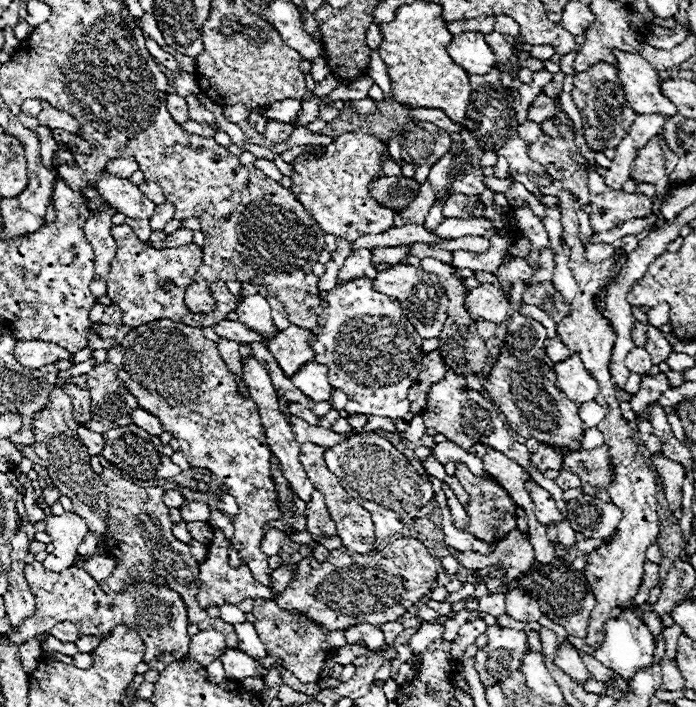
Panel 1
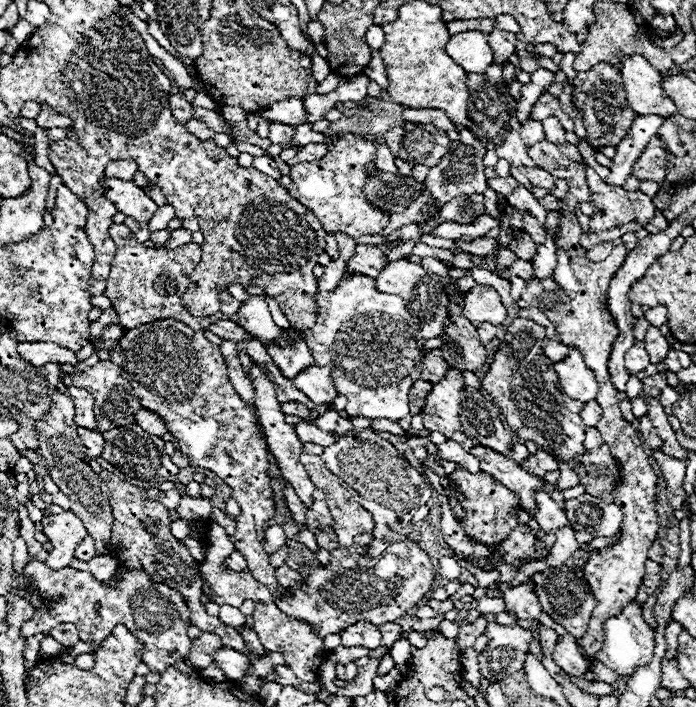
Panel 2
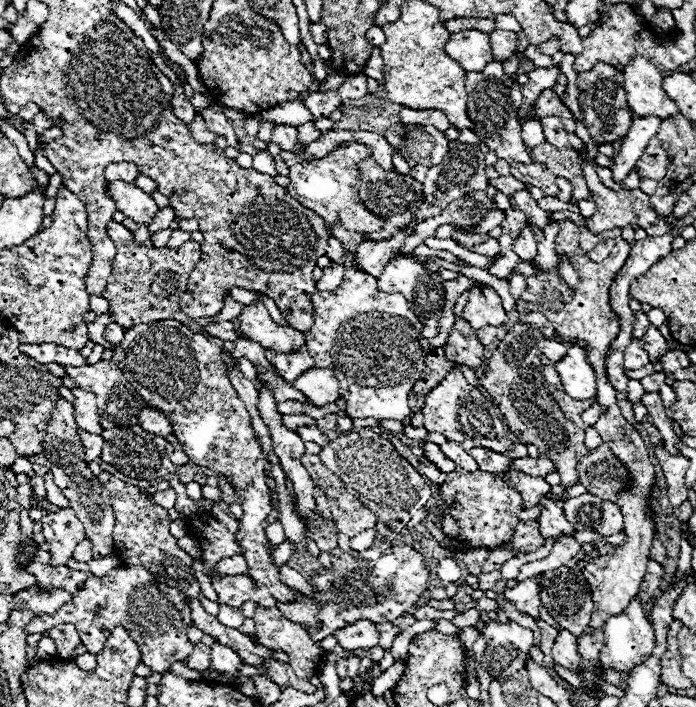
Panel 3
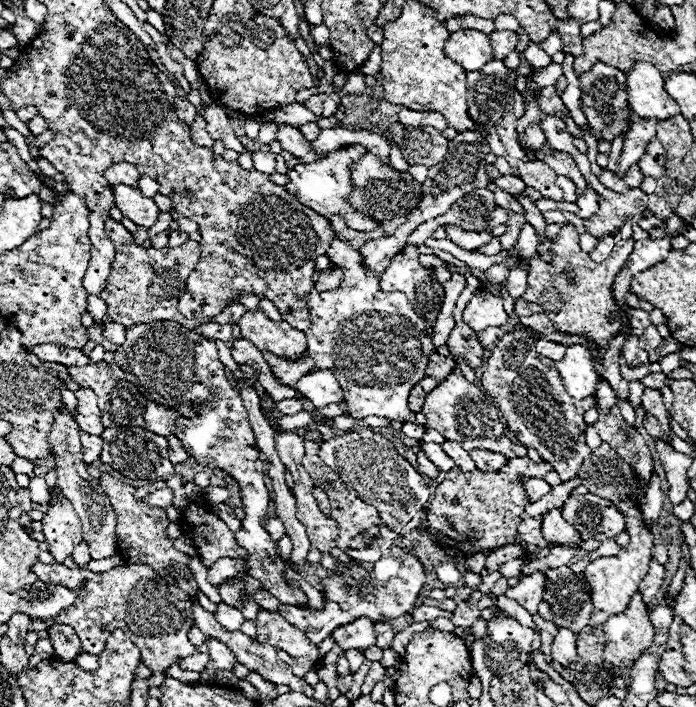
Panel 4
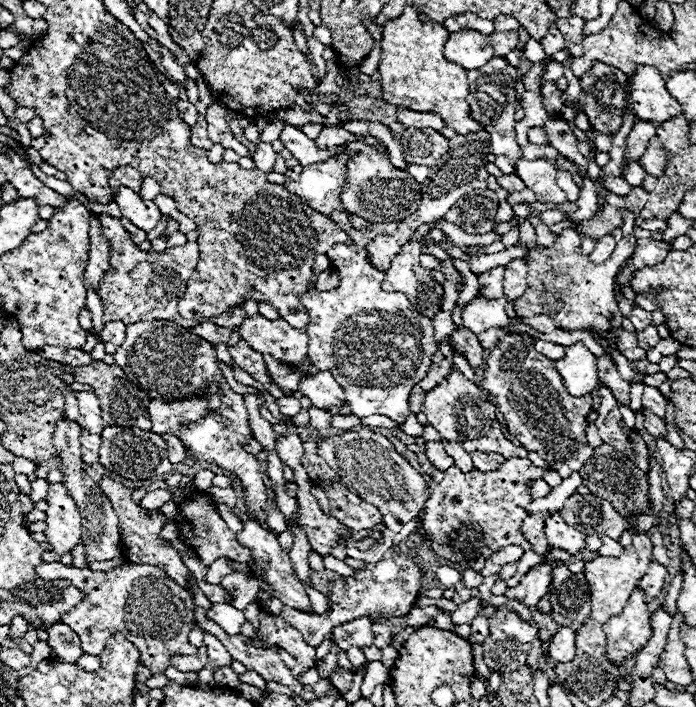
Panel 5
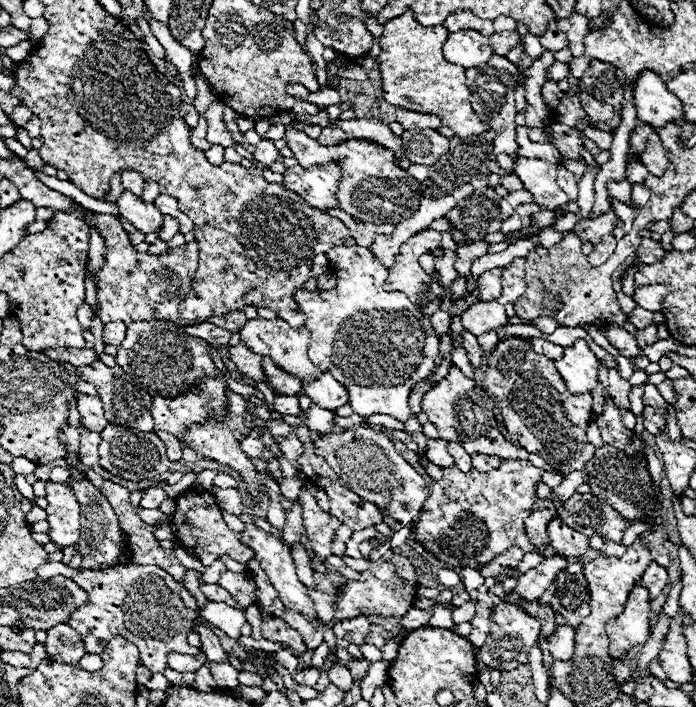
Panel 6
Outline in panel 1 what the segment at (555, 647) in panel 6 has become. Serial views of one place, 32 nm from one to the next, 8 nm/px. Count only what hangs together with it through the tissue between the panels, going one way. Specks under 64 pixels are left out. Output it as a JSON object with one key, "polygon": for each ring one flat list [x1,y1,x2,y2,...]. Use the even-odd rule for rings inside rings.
{"polygon":[[564,640,562,646,556,650,556,656,554,656,554,664,566,672,576,684,584,684,588,678,590,678,590,672,586,670,582,658,578,656,578,652,574,650,574,646]]}

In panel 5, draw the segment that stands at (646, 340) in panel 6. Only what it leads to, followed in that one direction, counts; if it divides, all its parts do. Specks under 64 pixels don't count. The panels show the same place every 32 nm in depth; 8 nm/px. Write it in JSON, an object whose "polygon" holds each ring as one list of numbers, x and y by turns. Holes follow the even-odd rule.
{"polygon":[[650,324,644,332,640,332,640,334,636,334,638,336,638,346,642,346,644,350,650,350,650,348,654,348,662,338,658,336,658,330,654,328,654,324]]}

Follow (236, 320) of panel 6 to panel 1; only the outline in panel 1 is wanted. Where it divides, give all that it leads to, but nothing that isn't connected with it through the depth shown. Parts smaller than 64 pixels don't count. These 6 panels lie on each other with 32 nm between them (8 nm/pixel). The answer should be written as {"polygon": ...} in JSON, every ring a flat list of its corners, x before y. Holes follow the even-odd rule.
{"polygon":[[126,224,112,226,112,236,118,244,118,262,112,262,110,274,108,274,108,298,122,310,122,322,136,328,140,324,152,322,152,320,174,320,188,326,214,326,220,320,226,318,230,310,238,308,238,300,226,284,222,282,210,282,210,294,214,296,216,308,212,314,194,314,184,304,184,290,192,284,194,274,202,266,202,250,196,244,184,244,178,248,162,248,156,250,148,246,146,242,140,242,134,230]]}

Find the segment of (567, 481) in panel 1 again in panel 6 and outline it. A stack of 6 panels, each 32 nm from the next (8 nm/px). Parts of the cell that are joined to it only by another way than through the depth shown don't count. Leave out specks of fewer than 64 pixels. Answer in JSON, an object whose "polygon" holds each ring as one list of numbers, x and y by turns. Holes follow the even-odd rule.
{"polygon":[[502,338,486,366,484,388,492,394,508,434,524,450,542,456,562,476,568,476,572,470,582,470,594,456,594,446,586,440,592,396,570,394,554,360,536,354,530,338]]}

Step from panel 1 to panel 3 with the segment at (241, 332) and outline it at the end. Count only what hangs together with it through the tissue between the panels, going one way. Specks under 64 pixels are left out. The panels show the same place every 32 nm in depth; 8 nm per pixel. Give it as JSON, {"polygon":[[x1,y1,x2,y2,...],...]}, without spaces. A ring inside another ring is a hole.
{"polygon":[[218,322,218,324,208,324,202,328,202,332,210,334,210,336,216,336,220,340,238,340,238,338,244,338,240,332,234,330,234,324,232,322]]}

